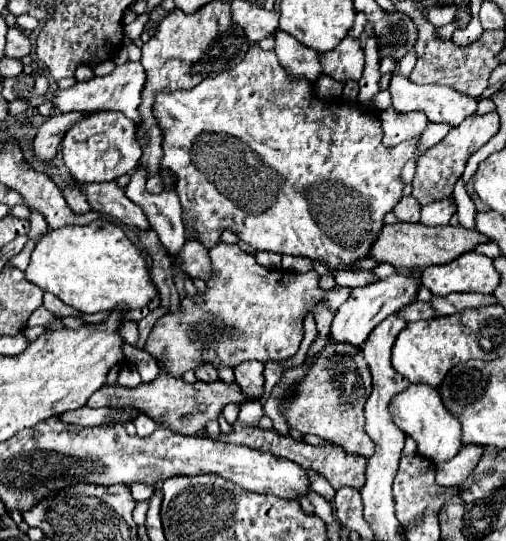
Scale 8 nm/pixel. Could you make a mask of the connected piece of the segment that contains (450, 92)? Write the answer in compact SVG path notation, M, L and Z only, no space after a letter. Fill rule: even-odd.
M393 74L389 92L393 96L393 108L397 112L425 112L425 116L431 122L445 122L449 126L459 126L467 116L471 116L477 110L477 100L467 94L461 94L449 86L419 86L401 74Z

